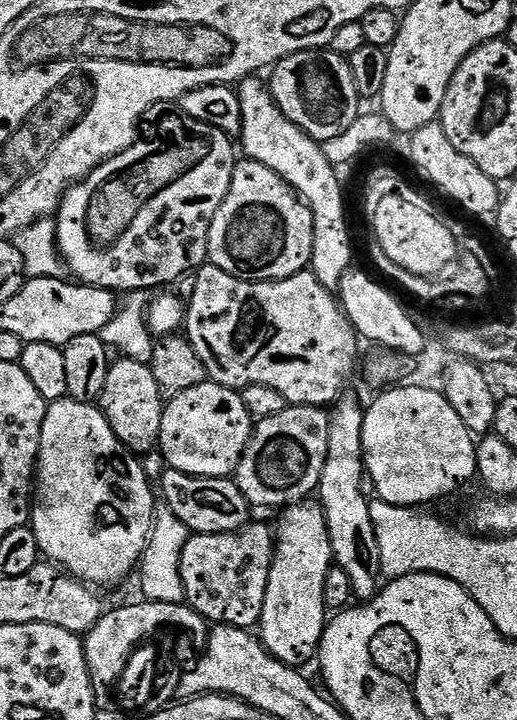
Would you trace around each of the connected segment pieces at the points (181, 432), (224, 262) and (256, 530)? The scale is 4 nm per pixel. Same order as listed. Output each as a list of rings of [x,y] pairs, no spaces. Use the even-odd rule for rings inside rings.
[[[205,382],[167,401],[158,448],[164,453],[171,471],[185,472],[188,478],[228,478],[253,440],[254,417],[241,393],[221,384]]]
[[[241,159],[232,175],[230,190],[210,222],[208,260],[226,270],[226,274],[240,276],[243,280],[285,280],[305,271],[311,265],[313,254],[314,214],[304,200],[269,166],[252,159]]]
[[[253,522],[237,532],[189,535],[182,550],[180,572],[184,599],[209,625],[255,629],[262,618],[276,536],[264,524]]]

